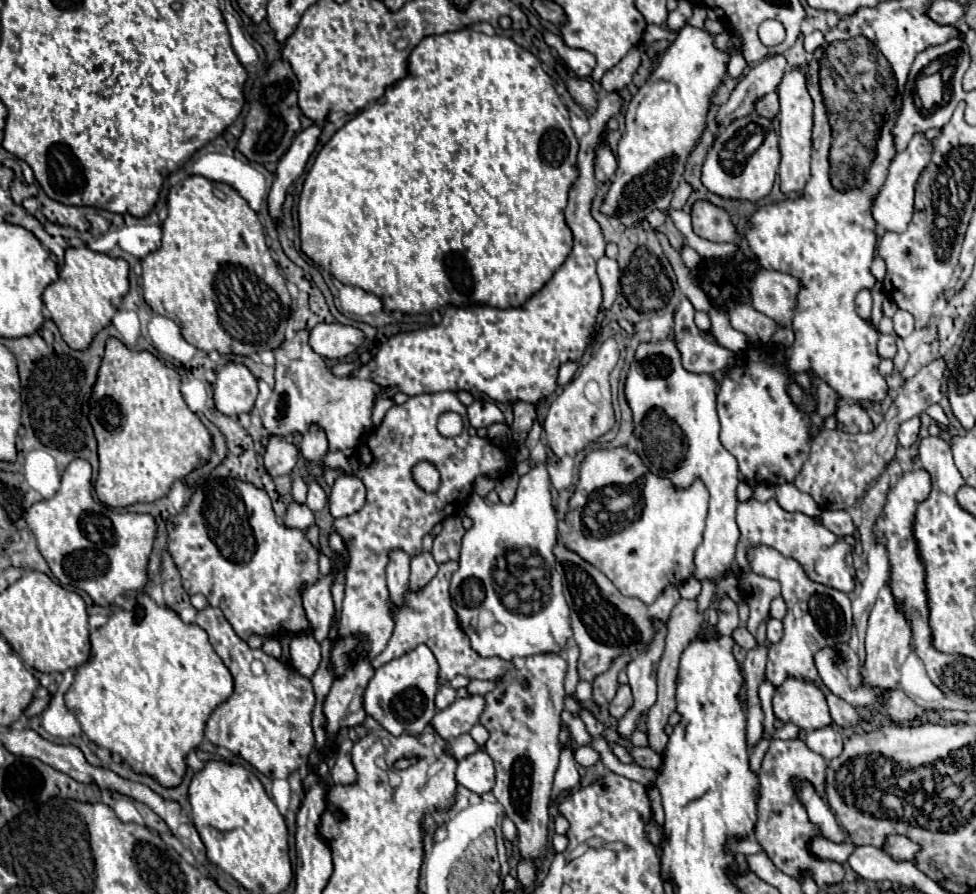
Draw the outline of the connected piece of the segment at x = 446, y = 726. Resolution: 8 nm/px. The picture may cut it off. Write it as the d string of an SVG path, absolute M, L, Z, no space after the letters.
M467 696L467 698L457 698L453 706L441 710L433 718L433 726L439 732L441 738L451 740L459 734L469 732L477 722L479 716L485 708L485 696Z

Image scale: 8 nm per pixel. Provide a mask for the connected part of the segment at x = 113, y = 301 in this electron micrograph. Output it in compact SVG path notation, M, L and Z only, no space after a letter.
M81 246L65 252L65 264L59 272L59 280L45 288L43 302L67 346L73 350L87 350L95 334L111 324L111 318L119 310L121 298L127 292L129 264L121 258L109 258L107 254L99 254L87 246Z

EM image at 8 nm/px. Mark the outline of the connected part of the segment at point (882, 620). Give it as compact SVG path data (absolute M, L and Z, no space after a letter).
M885 584L879 590L879 596L871 608L867 636L865 636L867 660L863 666L863 674L865 674L865 682L869 682L869 686L885 686L885 688L899 686L901 664L905 662L907 654L911 652L911 638L913 638L913 632L911 632L907 616L901 610L901 602L893 596L891 586Z

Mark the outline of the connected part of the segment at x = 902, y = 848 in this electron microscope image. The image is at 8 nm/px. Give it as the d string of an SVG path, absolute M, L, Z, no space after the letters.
M889 836L885 852L897 860L911 860L915 862L915 852L917 852L917 844L909 842L905 836Z

